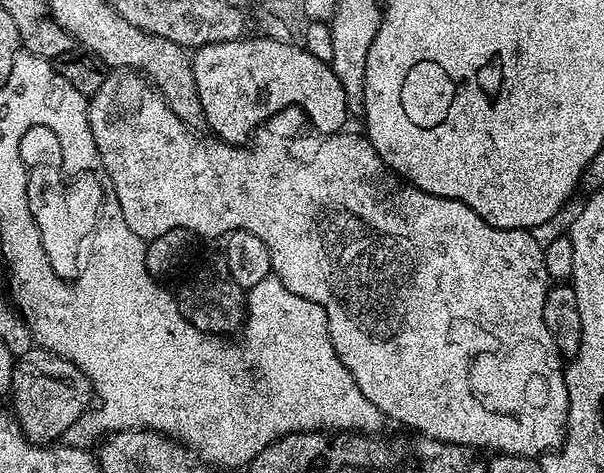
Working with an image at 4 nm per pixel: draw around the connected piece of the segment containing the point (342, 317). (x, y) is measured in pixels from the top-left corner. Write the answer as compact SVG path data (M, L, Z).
M116 69L111 73L105 74L104 80L102 81L102 89L98 89L98 93L94 93L88 99L88 120L90 121L90 133L94 133L94 145L98 145L98 153L102 157L102 165L106 169L108 180L114 185L114 193L118 197L118 205L122 205L122 217L126 217L126 225L130 225L130 229L134 229L134 233L138 233L138 237L145 241L158 238L162 234L169 233L170 230L174 229L191 231L193 236L196 237L200 237L200 235L221 235L221 237L227 237L234 231L249 231L250 233L254 233L254 237L259 237L270 249L270 265L272 266L272 274L276 276L276 279L282 281L282 285L286 285L286 289L290 289L290 293L298 293L298 297L306 297L306 301L314 301L318 305L322 305L322 309L326 313L328 328L330 329L330 341L334 345L336 355L342 361L342 365L346 365L346 369L350 369L350 377L354 377L358 389L362 389L362 394L373 405L378 405L378 409L384 414L385 420L392 422L393 419L394 422L401 423L402 426L416 431L415 433L425 435L431 439L446 441L447 443L471 447L473 449L489 447L492 453L499 453L501 455L539 457L547 452L557 450L563 444L564 436L568 430L568 394L566 393L566 381L564 380L564 367L562 366L560 351L554 345L554 337L550 337L550 329L546 329L546 321L542 317L542 309L546 305L550 280L546 273L544 247L542 243L539 243L532 236L535 234L531 230L519 231L518 229L510 229L507 231L506 229L498 229L494 225L487 223L482 217L478 217L478 213L474 213L474 209L470 209L462 201L434 197L430 193L426 193L422 189L412 186L410 183L405 183L400 176L395 175L384 164L382 157L378 157L374 145L370 145L367 137L360 133L351 135L351 130L348 129L335 135L323 136L319 140L321 143L313 145L312 151L292 151L292 138L299 133L300 126L305 126L306 123L304 111L300 107L287 107L271 115L263 125L256 128L255 135L252 136L247 145L222 143L215 137L207 137L208 139L204 139L199 143L196 140L199 139L197 132L192 131L178 117L174 117L174 113L168 108L167 101L161 97L160 92L143 75L127 69Z

